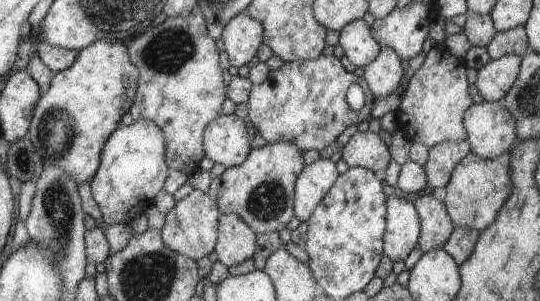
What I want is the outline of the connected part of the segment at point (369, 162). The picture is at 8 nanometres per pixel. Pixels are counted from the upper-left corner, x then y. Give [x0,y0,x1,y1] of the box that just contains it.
[341,126,391,172]

